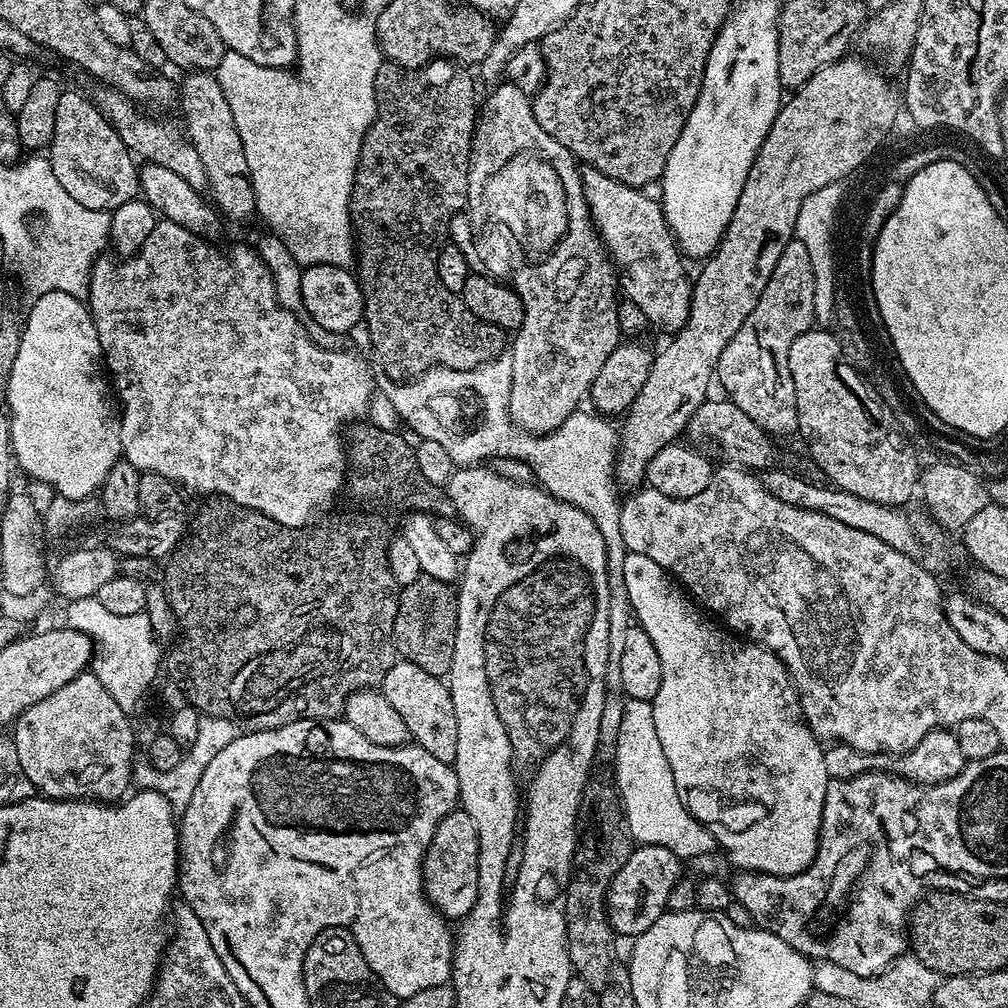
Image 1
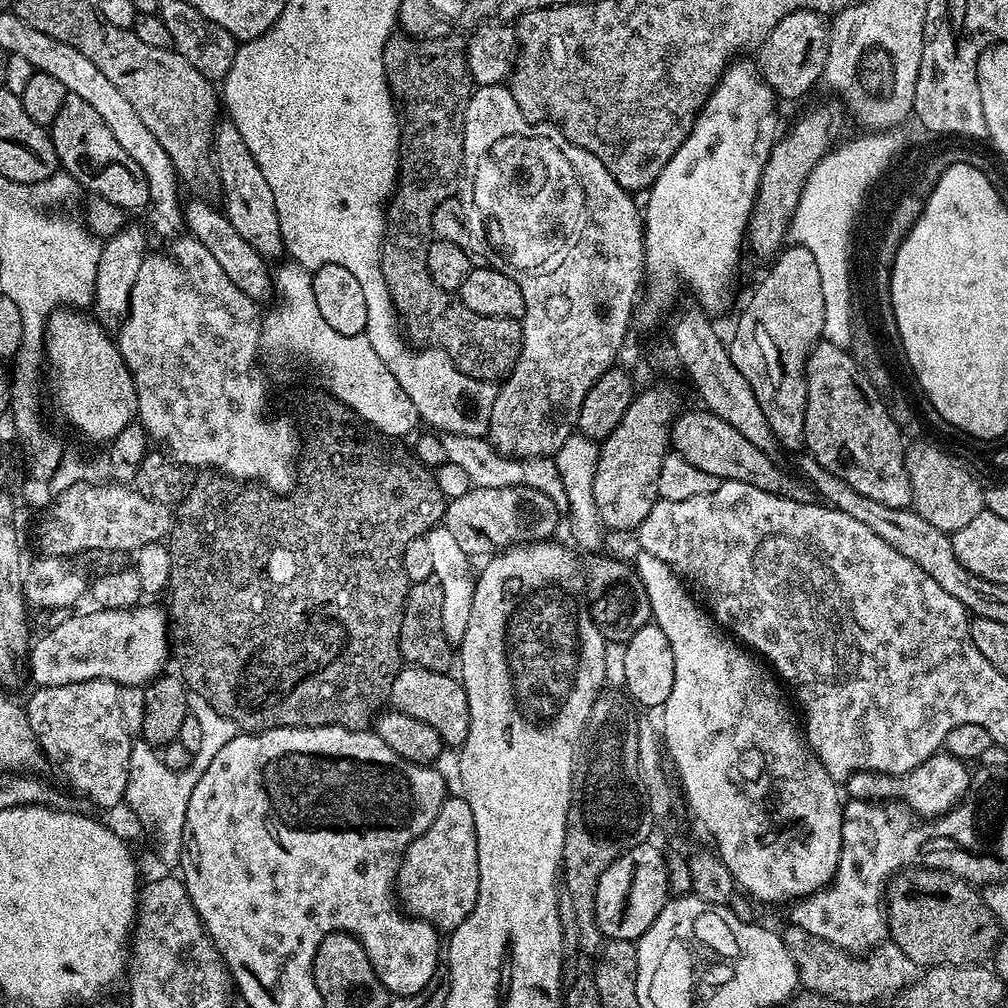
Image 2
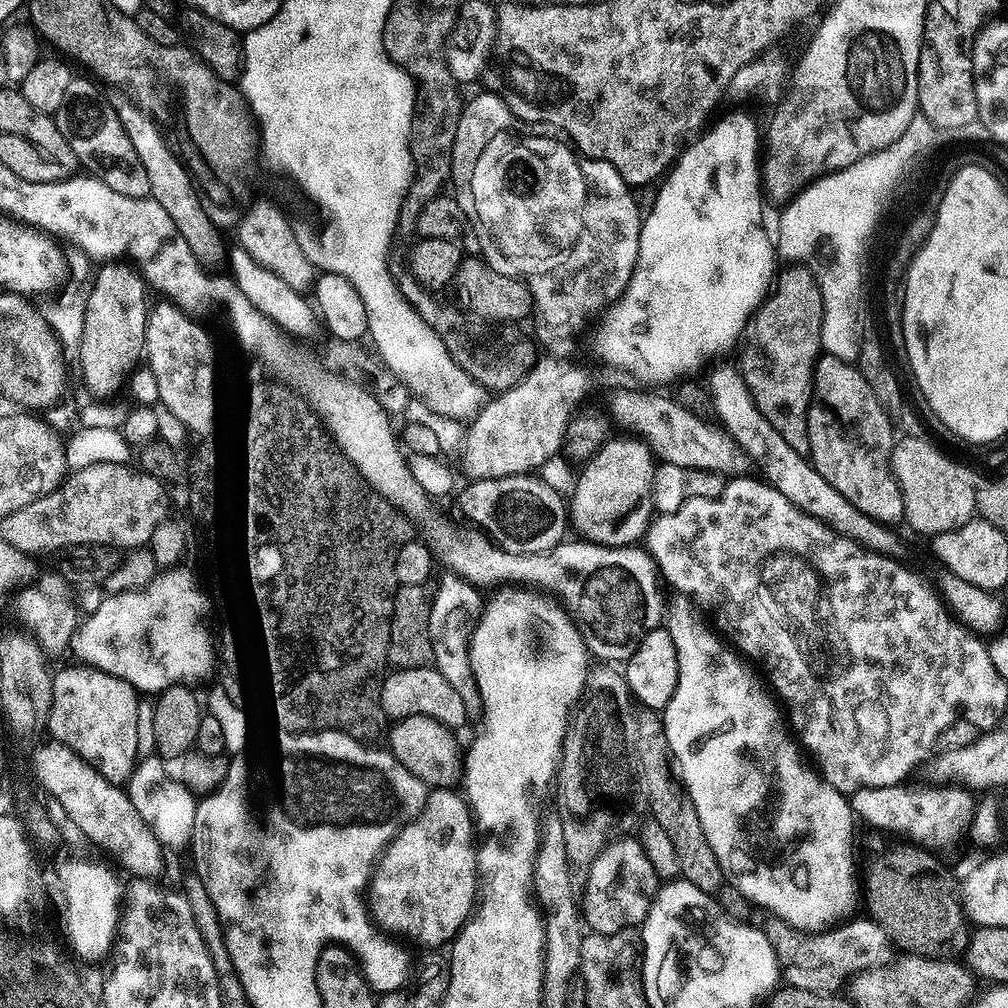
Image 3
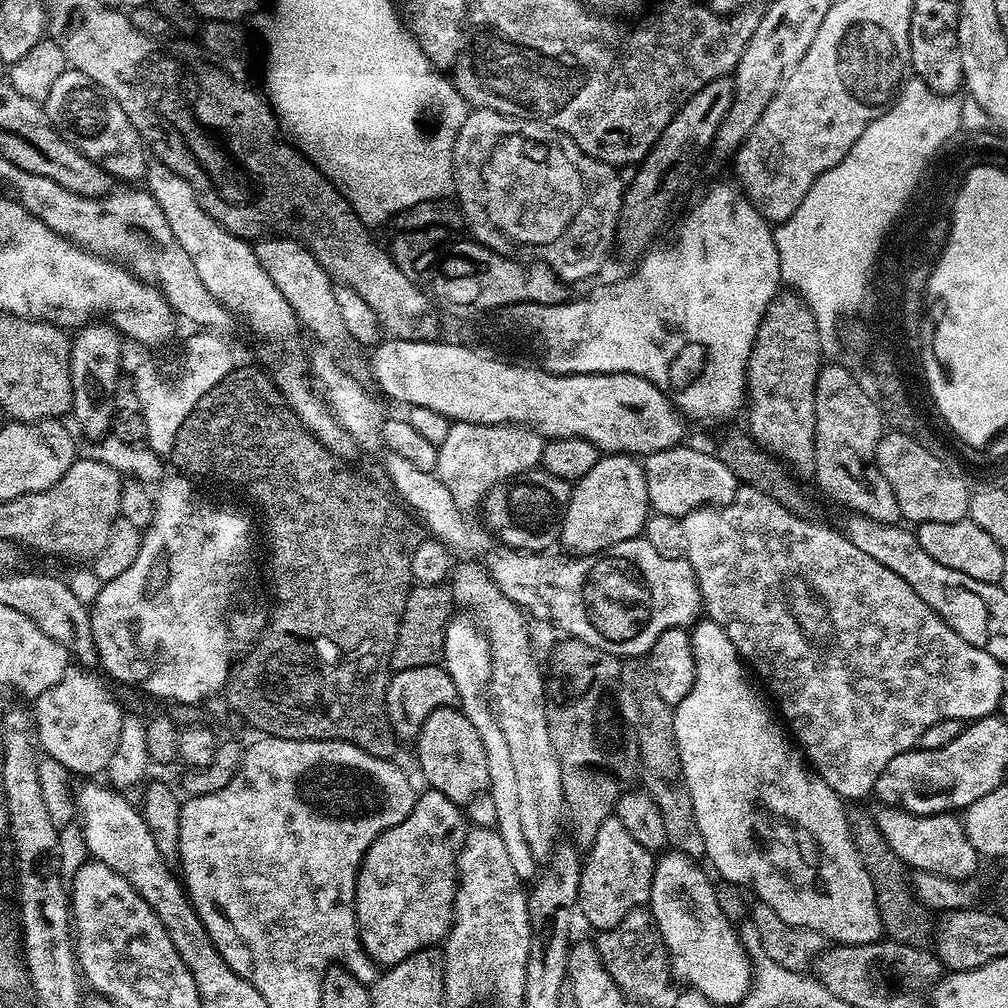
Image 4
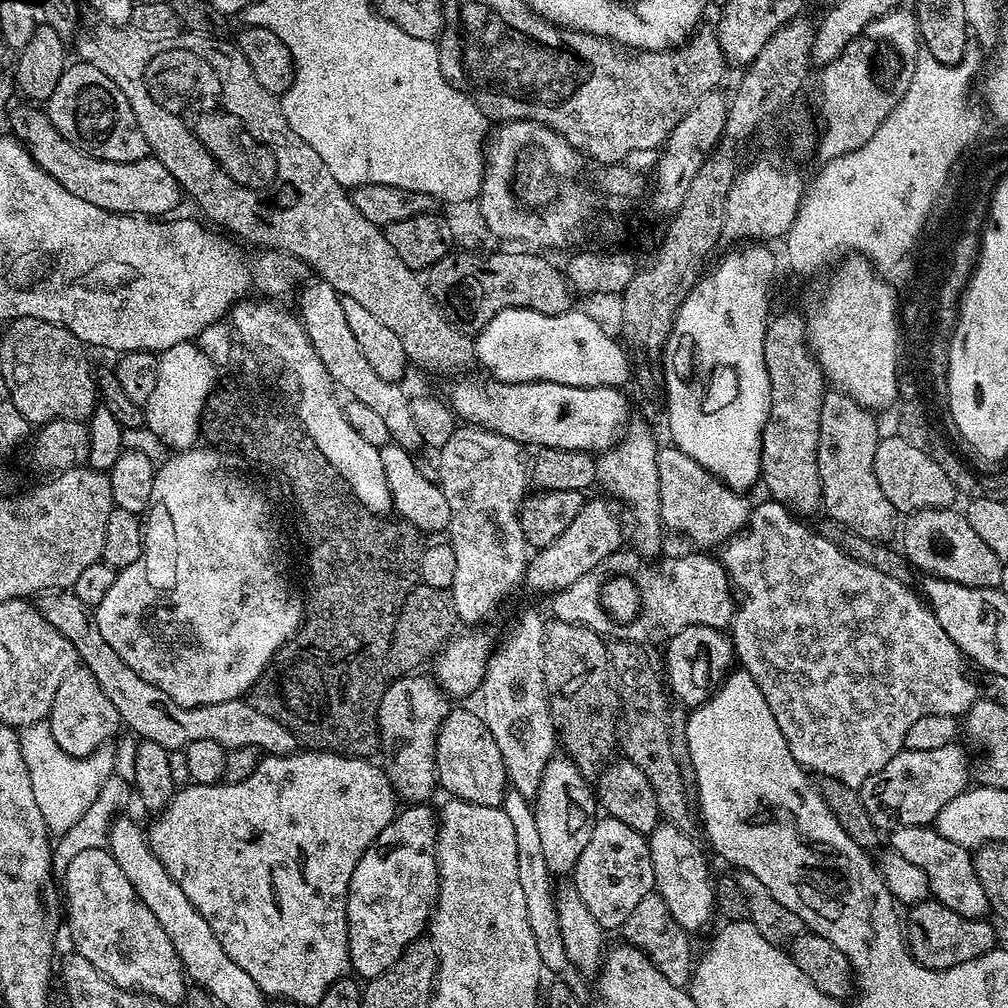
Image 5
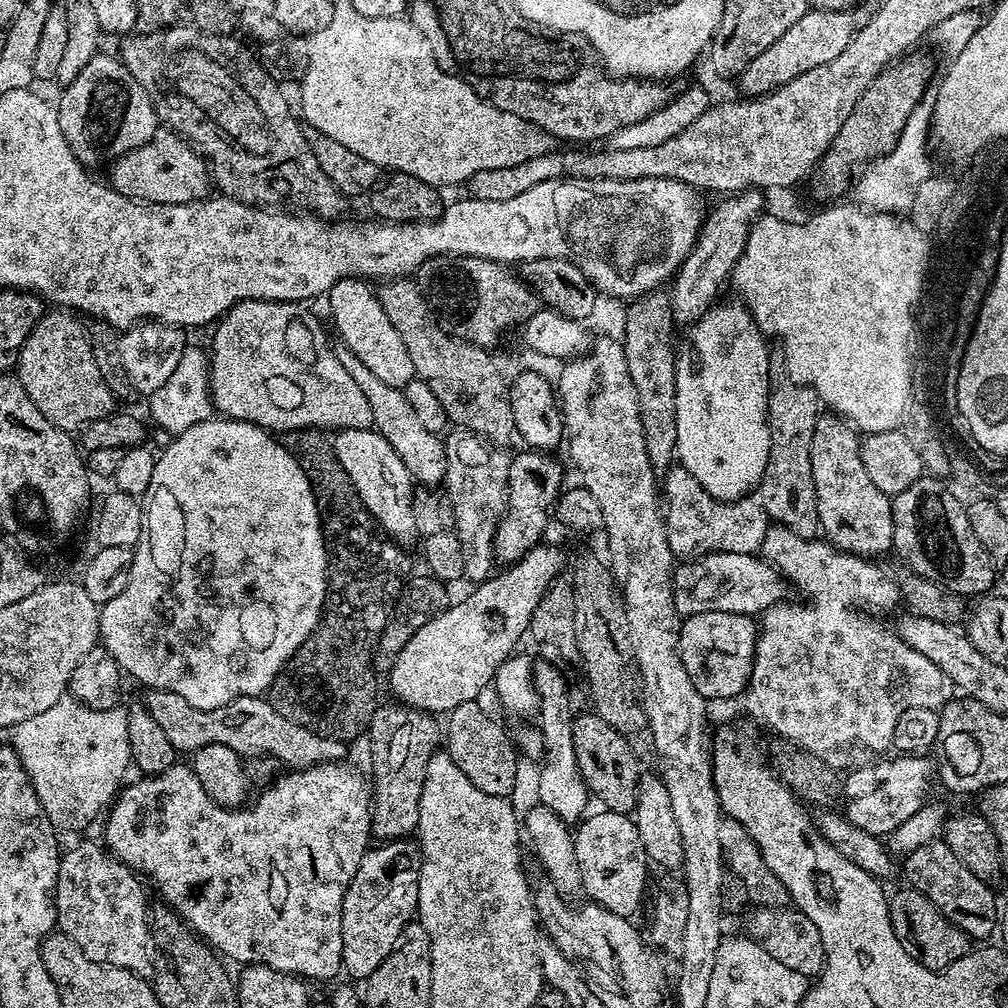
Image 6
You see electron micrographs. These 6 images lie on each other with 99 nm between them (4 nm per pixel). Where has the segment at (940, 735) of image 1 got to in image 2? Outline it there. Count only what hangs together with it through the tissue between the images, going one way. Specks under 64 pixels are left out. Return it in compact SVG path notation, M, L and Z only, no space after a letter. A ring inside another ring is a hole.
M938 751L926 758L914 770L901 776L891 776L881 772L855 772L846 781L847 795L854 800L874 800L877 802L896 801L907 804L921 818L935 818L955 808L972 787L972 772L965 761L954 758L946 751Z

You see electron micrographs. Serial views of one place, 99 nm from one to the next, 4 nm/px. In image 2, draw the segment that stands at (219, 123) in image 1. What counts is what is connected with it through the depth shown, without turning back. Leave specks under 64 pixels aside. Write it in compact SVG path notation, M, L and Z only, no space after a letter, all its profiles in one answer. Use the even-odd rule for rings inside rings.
M224 118L217 123L212 129L212 165L216 167L216 173L220 179L220 187L222 189L223 211L228 216L231 225L241 234L254 248L260 252L262 257L270 258L276 256L279 252L283 253L286 248L286 242L280 233L280 223L278 222L278 214L274 210L274 194L270 191L270 185L266 182L266 177L262 175L262 170L258 170L258 162L254 162L254 158L250 154L250 150L246 150L246 142L242 142L242 134L238 134L238 130L233 126L232 121Z

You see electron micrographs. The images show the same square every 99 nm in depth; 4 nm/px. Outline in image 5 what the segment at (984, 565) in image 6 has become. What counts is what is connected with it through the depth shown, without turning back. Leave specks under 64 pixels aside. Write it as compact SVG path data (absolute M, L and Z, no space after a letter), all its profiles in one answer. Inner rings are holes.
M917 508L903 521L903 557L913 569L929 576L937 576L950 582L958 582L971 588L1000 588L1000 579L1005 565L974 534L967 515L952 512L947 508Z

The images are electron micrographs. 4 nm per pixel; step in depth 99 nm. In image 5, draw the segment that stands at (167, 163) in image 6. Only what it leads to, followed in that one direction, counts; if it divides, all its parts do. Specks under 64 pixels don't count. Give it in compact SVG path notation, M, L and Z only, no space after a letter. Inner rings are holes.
M28 106L32 108L16 108L13 107L10 112L10 129L11 135L24 145L24 149L32 156L32 161L46 174L53 176L60 185L66 190L70 190L70 194L74 194L78 198L86 198L86 202L94 202L94 206L98 206L107 212L118 212L121 214L135 214L138 216L147 216L149 218L163 217L163 212L168 212L182 197L182 189L177 180L169 175L169 172L161 160L155 158L145 158L143 160L135 160L134 162L110 162L109 160L100 160L96 156L89 156L78 146L74 146L74 142L70 142L66 138L62 138L62 134L55 126L48 122L47 111L38 109L36 106Z

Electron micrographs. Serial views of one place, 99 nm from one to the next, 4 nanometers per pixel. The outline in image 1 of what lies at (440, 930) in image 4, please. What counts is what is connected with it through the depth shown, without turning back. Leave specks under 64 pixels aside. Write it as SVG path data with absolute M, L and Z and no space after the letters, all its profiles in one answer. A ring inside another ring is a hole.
M453 810L438 826L434 838L424 855L424 893L428 895L428 901L432 903L445 918L463 918L470 914L474 902L478 898L478 858L480 847L478 846L478 830L474 830L474 818L463 810Z

